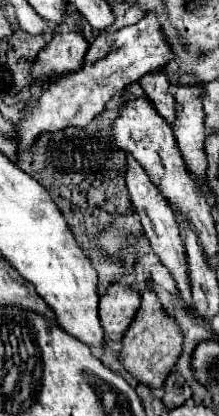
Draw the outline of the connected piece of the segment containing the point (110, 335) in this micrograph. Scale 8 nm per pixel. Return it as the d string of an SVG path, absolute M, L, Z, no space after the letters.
M110 284L100 298L100 322L106 338L112 342L122 342L130 322L140 308L140 292L132 286Z

